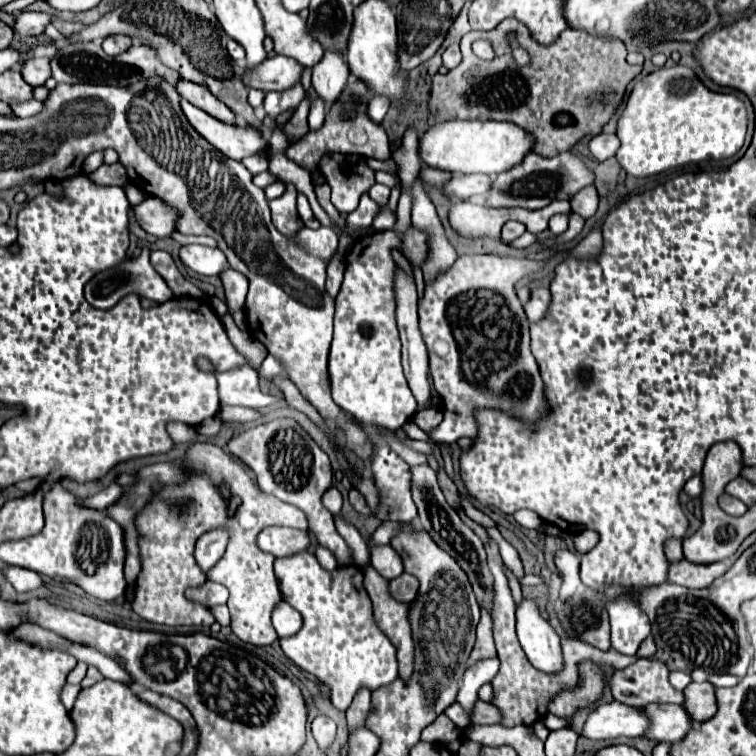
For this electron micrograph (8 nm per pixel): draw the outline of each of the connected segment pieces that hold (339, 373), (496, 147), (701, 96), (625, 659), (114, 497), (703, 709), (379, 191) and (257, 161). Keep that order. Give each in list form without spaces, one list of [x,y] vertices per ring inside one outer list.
[[[410,227],[404,233],[404,243],[398,241],[398,235],[394,231],[378,231],[370,237],[362,237],[354,243],[352,251],[346,257],[346,273],[340,287],[340,293],[336,297],[336,315],[333,322],[333,339],[328,357],[328,373],[332,381],[332,397],[334,401],[352,417],[362,419],[362,423],[376,423],[386,429],[398,429],[402,427],[414,413],[416,413],[416,399],[410,393],[410,387],[406,383],[406,377],[402,373],[400,365],[400,337],[394,321],[394,269],[396,263],[390,255],[392,245],[404,245],[404,257],[412,265],[420,265],[426,257],[428,249],[428,237],[422,231],[416,231]]]
[[[444,121],[434,123],[418,141],[418,151],[428,167],[448,173],[484,173],[494,175],[522,161],[534,139],[514,123],[502,121]]]
[[[684,65],[670,69],[660,67],[642,77],[628,95],[616,125],[616,137],[622,143],[616,159],[622,169],[634,177],[650,177],[710,157],[728,159],[744,145],[746,125],[746,107],[736,95],[706,89],[692,69]]]
[[[490,541],[486,551],[488,551],[488,561],[490,561],[490,571],[494,575],[494,593],[496,595],[494,595],[494,603],[492,603],[492,631],[494,631],[496,651],[498,651],[498,657],[500,657],[500,669],[498,669],[496,677],[490,681],[492,689],[494,689],[494,697],[492,697],[490,703],[494,703],[494,707],[498,707],[498,711],[502,713],[500,725],[514,727],[514,725],[530,726],[536,723],[542,717],[542,713],[548,711],[550,701],[558,693],[574,689],[574,685],[578,681],[578,667],[584,661],[600,661],[600,665],[610,665],[610,667],[616,667],[616,669],[622,669],[622,667],[626,667],[626,665],[636,661],[636,657],[622,655],[622,653],[618,653],[614,649],[600,651],[600,649],[594,649],[592,645],[584,645],[582,641],[570,641],[568,637],[564,637],[562,639],[562,653],[564,653],[566,669],[558,677],[550,677],[546,673],[538,673],[538,669],[534,669],[530,665],[530,661],[526,661],[526,655],[522,653],[522,647],[518,645],[518,637],[516,637],[516,605],[514,605],[514,599],[512,599],[506,575],[502,571],[502,557],[498,553],[498,545],[494,541]]]
[[[112,483],[106,490],[103,490],[90,498],[83,499],[81,505],[97,510],[104,510],[106,507],[115,503],[121,497],[122,493],[122,487],[116,483]]]
[[[708,681],[704,683],[690,683],[684,689],[684,705],[686,713],[692,717],[692,721],[708,721],[716,713],[716,701],[714,701],[714,685]]]
[[[376,183],[376,185],[368,191],[368,195],[370,195],[370,199],[376,201],[378,205],[386,205],[386,201],[388,201],[388,197],[390,197],[390,189],[386,189],[386,185]]]
[[[252,155],[252,157],[246,157],[246,159],[242,159],[242,163],[244,163],[244,167],[246,167],[252,175],[260,173],[262,169],[264,169],[264,171],[268,169],[268,159],[266,159],[264,155]]]

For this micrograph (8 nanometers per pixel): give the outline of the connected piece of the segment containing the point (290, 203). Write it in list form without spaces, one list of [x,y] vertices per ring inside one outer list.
[[[292,183],[286,185],[286,191],[282,197],[270,201],[270,211],[272,211],[272,223],[276,225],[276,229],[290,239],[304,227],[296,211],[296,189]]]

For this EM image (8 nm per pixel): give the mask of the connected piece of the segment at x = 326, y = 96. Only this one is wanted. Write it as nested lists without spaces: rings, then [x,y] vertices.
[[[326,49],[320,63],[312,67],[312,85],[328,105],[332,105],[332,101],[344,89],[348,77],[350,77],[350,69],[346,57],[338,51]]]

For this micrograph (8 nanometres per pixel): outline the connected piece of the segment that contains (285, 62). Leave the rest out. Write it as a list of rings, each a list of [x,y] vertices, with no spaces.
[[[276,55],[260,65],[246,69],[244,83],[246,87],[262,89],[262,91],[284,91],[292,87],[302,77],[302,65],[290,57]]]

